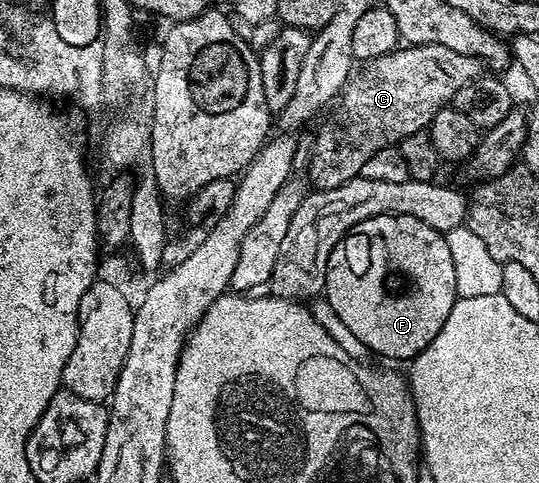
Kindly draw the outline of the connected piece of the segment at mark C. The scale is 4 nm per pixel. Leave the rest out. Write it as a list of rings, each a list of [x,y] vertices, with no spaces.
[[[442,45],[398,47],[362,69],[365,70],[358,72],[340,94],[341,118],[337,125],[319,130],[313,141],[309,181],[314,190],[343,187],[343,183],[361,176],[363,163],[375,151],[400,146],[407,135],[426,132],[436,113],[452,102],[455,91],[483,73],[482,62],[477,58],[459,55],[459,51]]]

